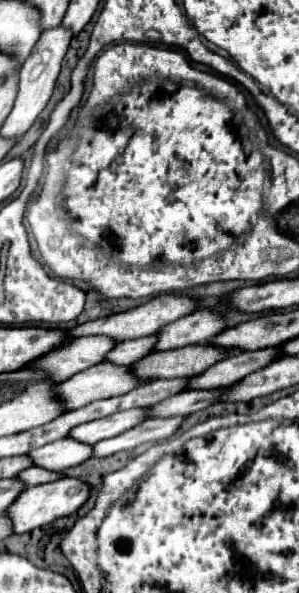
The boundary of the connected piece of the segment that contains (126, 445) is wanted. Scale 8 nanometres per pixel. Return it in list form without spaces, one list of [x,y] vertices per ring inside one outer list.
[[[168,416],[168,420],[146,420],[144,424],[114,436],[110,440],[100,440],[94,444],[94,456],[112,456],[122,450],[134,450],[138,444],[154,444],[154,442],[164,442],[172,438],[180,428],[186,416]]]

